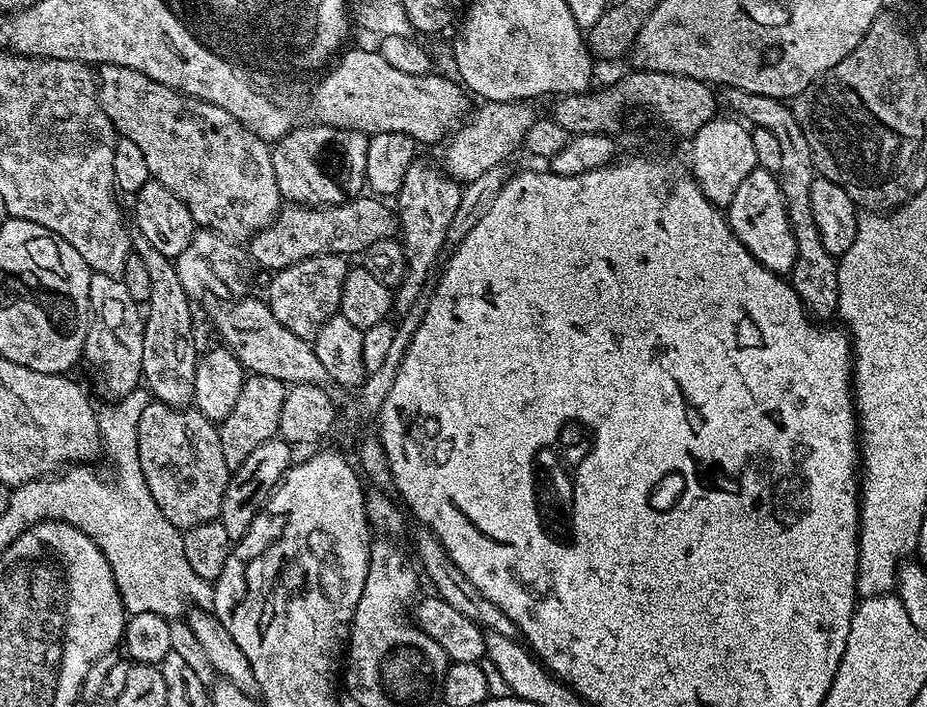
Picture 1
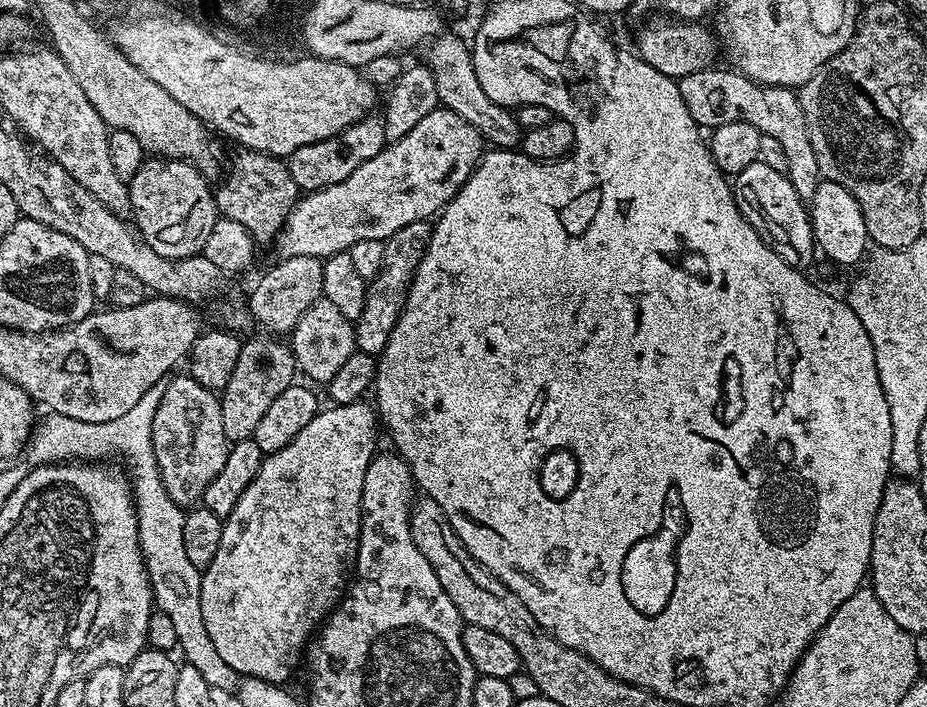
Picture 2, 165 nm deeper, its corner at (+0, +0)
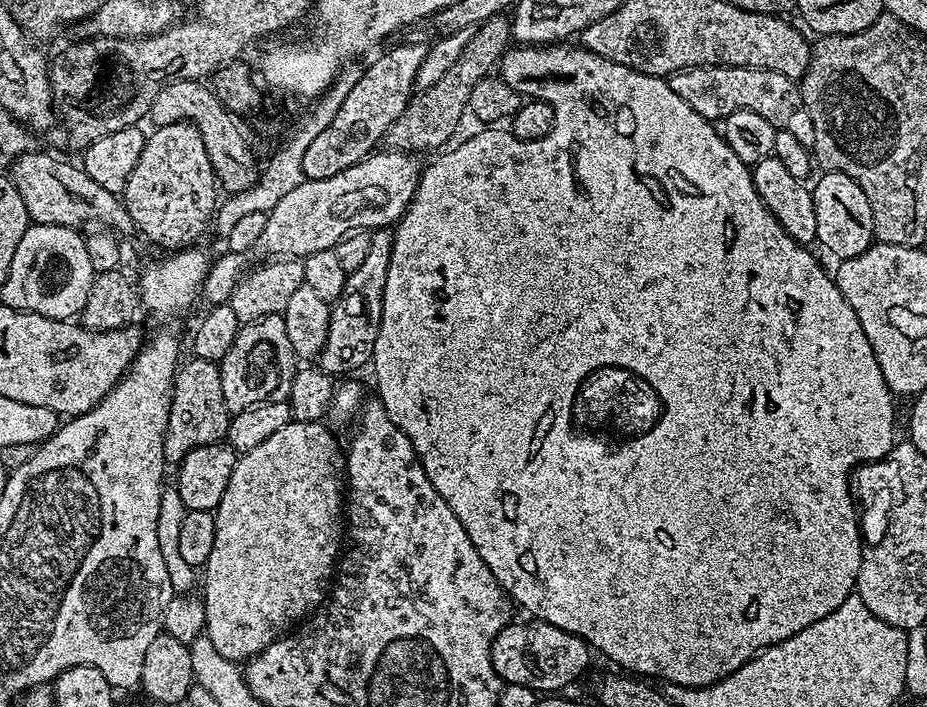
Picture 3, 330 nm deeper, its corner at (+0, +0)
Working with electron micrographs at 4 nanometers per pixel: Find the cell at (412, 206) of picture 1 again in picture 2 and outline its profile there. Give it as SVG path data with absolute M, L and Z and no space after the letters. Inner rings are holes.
M419 220L410 222L410 226L398 230L384 241L382 270L378 270L374 279L367 281L366 306L362 306L362 314L354 322L357 352L379 358L386 350L386 342L390 342L390 334L394 334L394 326L408 300L412 279L422 262L422 254L426 254L431 237L432 224L428 220Z

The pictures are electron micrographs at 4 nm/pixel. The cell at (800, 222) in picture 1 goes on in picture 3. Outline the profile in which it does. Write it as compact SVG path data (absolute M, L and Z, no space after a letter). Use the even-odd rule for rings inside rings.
M710 66L676 72L667 77L667 82L670 90L674 90L674 94L678 94L678 98L690 106L690 110L698 110L702 118L722 122L734 114L734 110L754 110L754 114L762 114L762 118L766 118L766 122L773 124L777 130L794 134L802 146L811 149L814 142L814 121L810 119L810 110L806 110L806 102L802 102L797 81L786 78L786 74L765 68Z

